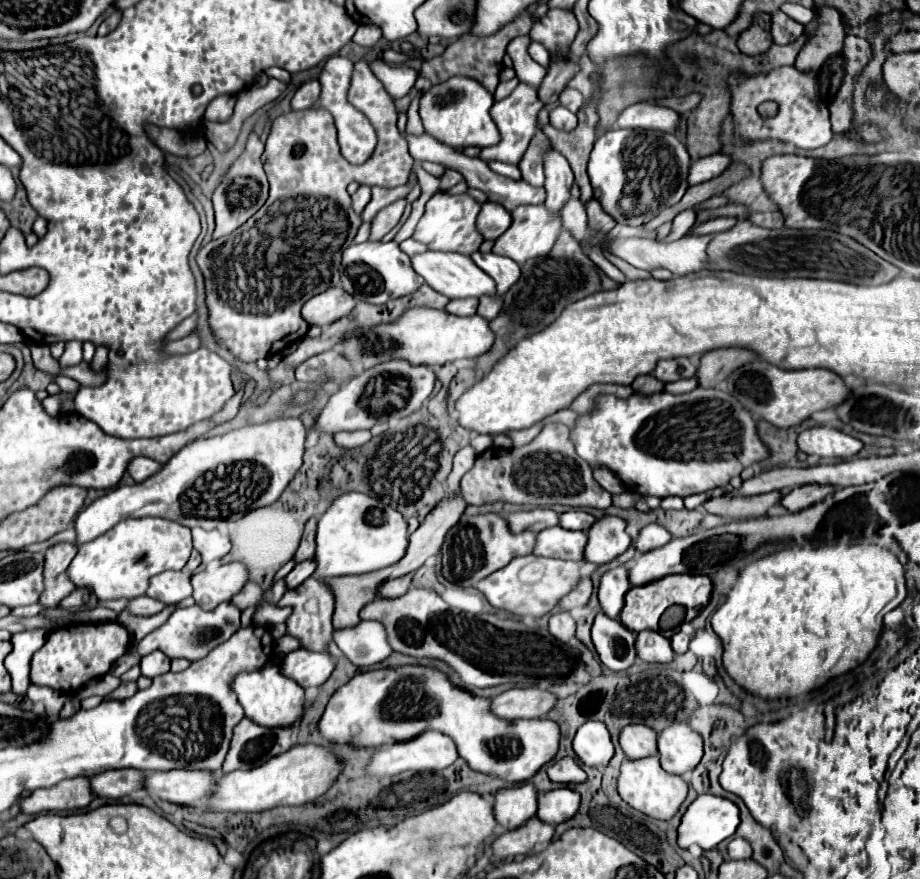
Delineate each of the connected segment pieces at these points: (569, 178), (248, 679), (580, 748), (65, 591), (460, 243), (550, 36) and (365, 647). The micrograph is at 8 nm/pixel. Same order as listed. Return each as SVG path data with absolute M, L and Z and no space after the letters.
M548 148L542 158L544 158L544 174L546 174L544 188L548 192L546 206L558 212L570 196L574 174L570 170L568 160L564 160L564 156L556 152L556 148Z
M262 666L254 672L242 672L234 676L232 690L238 696L240 706L246 712L246 718L254 720L256 724L276 728L276 726L292 726L302 716L304 708L304 688L292 682L292 678L284 676L280 666Z
M596 720L582 724L574 736L574 752L588 766L606 766L614 754L608 728Z
M60 542L60 544L46 550L44 592L40 596L42 606L46 606L46 608L58 606L60 600L66 598L76 588L66 576L66 568L70 566L76 552L78 552L78 548L68 542Z
M438 192L428 200L426 212L422 220L418 222L412 238L418 242L424 242L430 250L450 250L450 252L462 252L462 254L474 254L480 250L480 244L484 242L484 238L476 230L476 216L480 214L480 208L482 204L476 202L470 194L452 196L446 192Z
M550 8L548 14L532 24L530 38L542 42L550 54L566 54L578 32L572 8Z
M360 622L354 628L334 630L334 642L356 666L378 664L394 652L380 622Z

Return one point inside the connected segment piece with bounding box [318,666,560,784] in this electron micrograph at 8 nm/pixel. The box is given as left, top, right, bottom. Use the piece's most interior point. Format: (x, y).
(381, 707)

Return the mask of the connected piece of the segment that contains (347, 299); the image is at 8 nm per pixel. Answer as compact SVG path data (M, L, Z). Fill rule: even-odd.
M328 288L304 304L302 316L308 320L308 324L324 326L348 316L354 306L356 300L348 292L342 288Z

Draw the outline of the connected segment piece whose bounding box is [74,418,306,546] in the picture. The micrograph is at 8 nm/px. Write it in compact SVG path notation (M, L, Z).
M298 418L270 420L226 434L198 438L178 450L156 476L140 484L116 486L86 506L74 520L74 544L82 546L92 542L126 518L160 516L188 528L206 528L206 522L212 520L238 520L250 510L268 506L280 498L302 466L304 438L306 428Z

